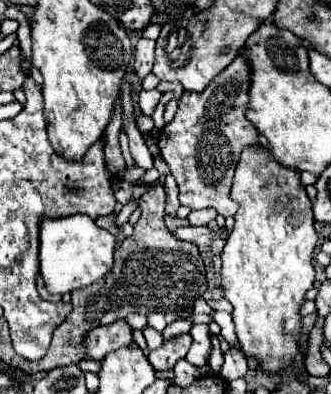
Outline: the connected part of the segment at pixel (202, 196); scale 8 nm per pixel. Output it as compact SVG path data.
M239 55L233 59L233 63L223 69L211 85L205 87L201 93L185 91L183 97L179 99L179 109L175 113L175 119L161 129L159 135L159 149L161 157L167 161L171 175L177 177L179 185L179 203L189 207L189 209L215 209L219 215L229 217L237 211L237 203L229 199L229 189L231 189L231 179L233 171L237 167L237 159L243 151L243 147L255 145L257 143L257 129L245 119L245 105L249 101L249 63Z

